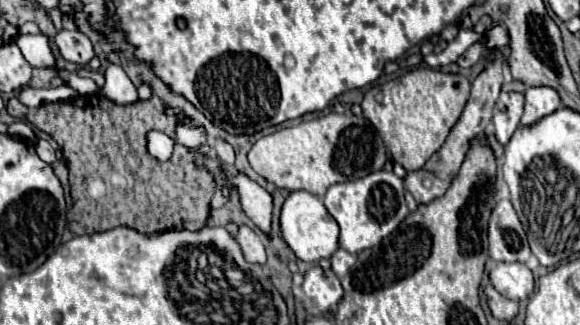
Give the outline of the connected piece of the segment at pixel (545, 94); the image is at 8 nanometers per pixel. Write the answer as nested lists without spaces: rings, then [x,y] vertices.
[[[529,87],[523,95],[525,95],[525,113],[521,117],[521,127],[531,127],[539,119],[563,107],[557,91],[551,87]]]

